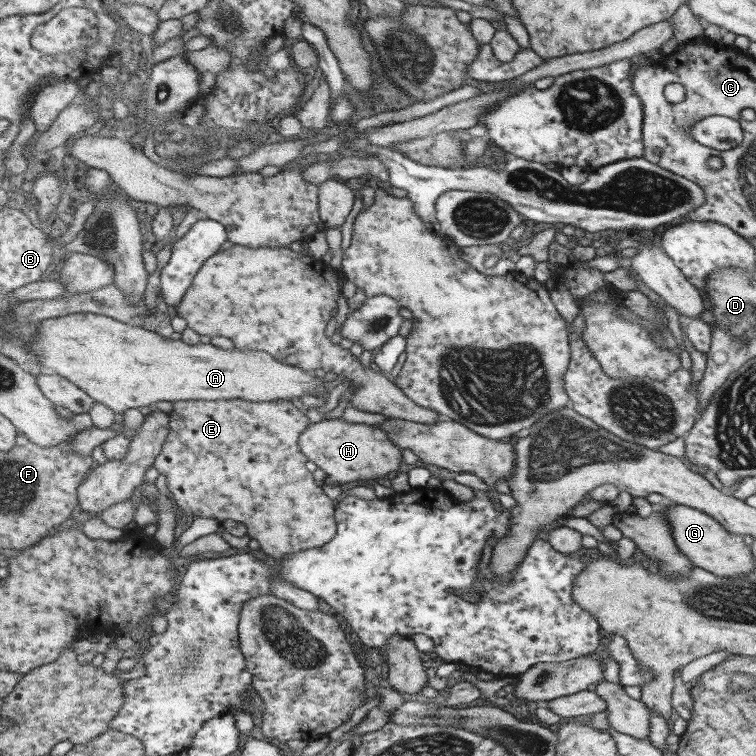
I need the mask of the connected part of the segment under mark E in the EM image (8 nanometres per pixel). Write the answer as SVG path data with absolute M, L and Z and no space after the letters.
M244 398L221 399L221 400L181 400L173 403L173 410L169 413L171 433L164 442L164 447L160 455L156 458L153 466L167 478L167 487L169 488L170 498L179 506L182 511L189 516L201 516L201 518L215 518L220 523L225 520L234 520L242 523L247 528L247 534L250 538L256 539L261 549L271 557L280 562L287 556L299 551L306 551L310 548L319 548L333 540L338 533L338 524L336 521L336 507L338 500L331 500L323 488L315 484L313 472L307 470L308 456L300 450L300 436L312 425L311 420L307 418L307 413L299 411L299 408L290 400L277 399L274 401L257 402Z

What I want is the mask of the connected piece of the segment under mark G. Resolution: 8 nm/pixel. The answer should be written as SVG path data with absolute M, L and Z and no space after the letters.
M673 503L664 510L664 520L670 526L670 536L677 550L690 560L692 566L720 577L736 577L753 570L754 558L750 547L743 543L743 537L727 532L708 514Z

